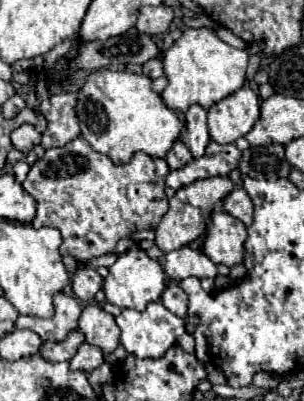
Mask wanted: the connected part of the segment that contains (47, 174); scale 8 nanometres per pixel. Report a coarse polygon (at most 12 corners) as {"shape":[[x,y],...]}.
{"shape":[[83,136],[23,188],[61,256],[113,254],[169,210],[151,156],[117,166]]}

